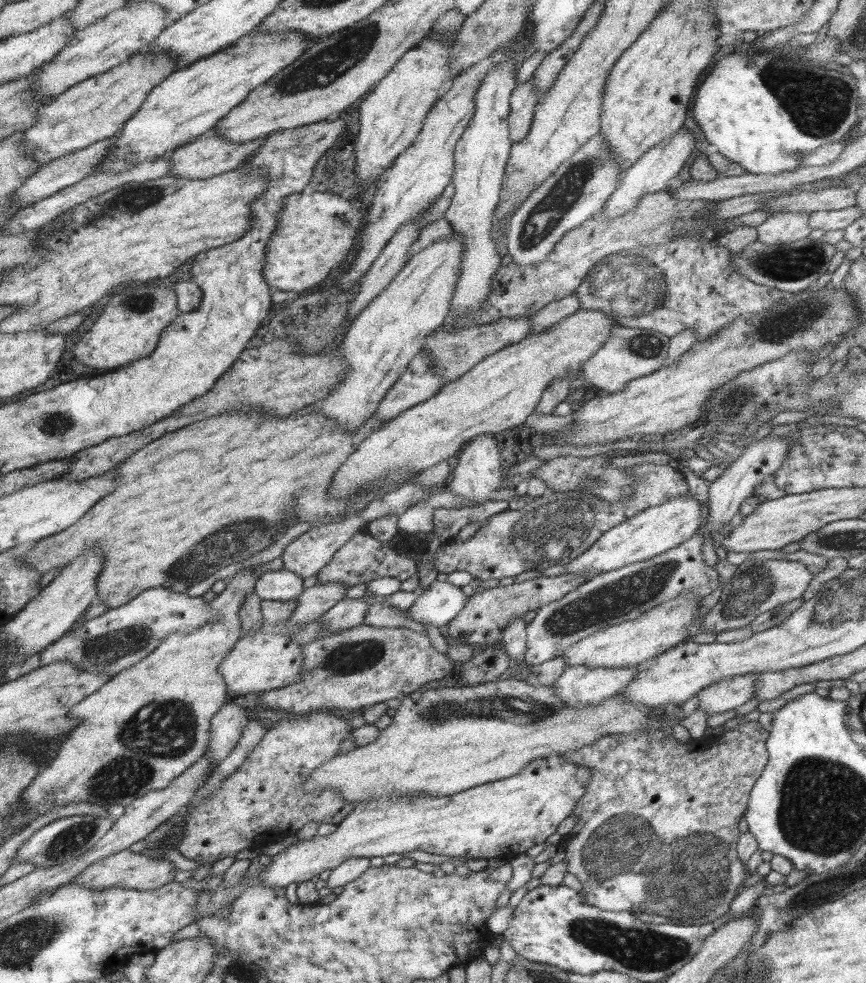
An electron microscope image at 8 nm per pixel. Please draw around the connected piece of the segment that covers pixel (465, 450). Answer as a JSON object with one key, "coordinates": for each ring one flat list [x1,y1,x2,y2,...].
{"coordinates":[[480,434,460,450,453,463,452,480,446,486,473,506,490,501,491,494,501,488,504,480,503,472,501,472,500,452,496,447,494,435]]}

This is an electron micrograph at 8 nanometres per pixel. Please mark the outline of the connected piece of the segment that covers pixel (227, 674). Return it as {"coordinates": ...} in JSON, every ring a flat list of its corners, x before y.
{"coordinates":[[250,631,241,636,228,656,220,663,218,673,229,691,237,695,284,688,300,681,303,666,303,648,290,636,268,631]]}

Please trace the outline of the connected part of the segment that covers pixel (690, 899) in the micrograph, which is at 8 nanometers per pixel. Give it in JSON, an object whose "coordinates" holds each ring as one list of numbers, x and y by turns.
{"coordinates":[[746,722,729,732,722,732,721,735,718,738,718,744,716,744,716,738,714,740,701,738,702,742,691,738,686,744,680,744,672,734,667,737,666,732,660,726,654,731,636,731,628,736,606,735,596,740,596,743,560,755,564,760,572,761,578,766,588,767,591,770,591,781,586,792,580,797,572,811,572,815,577,818,576,825,571,833,562,836,557,846,566,852,564,861,567,862,567,871,574,874,582,883,585,902,600,909,608,906,614,912,628,911,628,914,635,916,638,920,654,924,701,925,727,914,730,903,749,876,745,863,737,857,737,842,741,835,738,827,740,819,748,808,749,794,753,784,760,778,768,762,766,740,769,738,769,732,759,722]]}

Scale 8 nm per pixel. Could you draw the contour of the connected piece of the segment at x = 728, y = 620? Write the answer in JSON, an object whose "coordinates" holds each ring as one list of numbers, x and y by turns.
{"coordinates":[[746,559,722,589,718,603,705,614,701,632,722,632,748,626,759,614,805,594,813,573,805,564,794,560]]}

